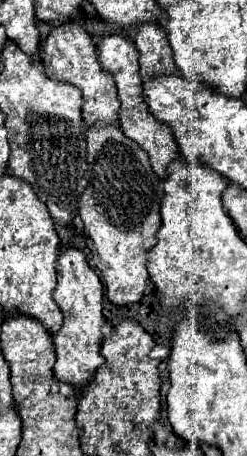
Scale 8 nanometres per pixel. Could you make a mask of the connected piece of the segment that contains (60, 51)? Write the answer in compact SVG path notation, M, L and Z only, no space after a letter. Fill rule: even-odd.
M69 20L65 24L53 26L51 34L43 44L43 62L47 66L47 74L57 80L67 80L81 88L83 92L83 122L87 126L93 124L109 124L119 120L119 100L115 94L115 80L111 72L103 70L97 58L97 48L91 34L83 28L81 20Z

